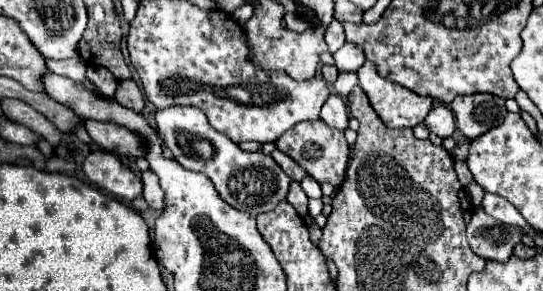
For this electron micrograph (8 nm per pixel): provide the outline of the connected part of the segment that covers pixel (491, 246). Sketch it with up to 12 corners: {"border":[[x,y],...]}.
{"border":[[476,211],[466,235],[480,257],[504,263],[526,233]]}

